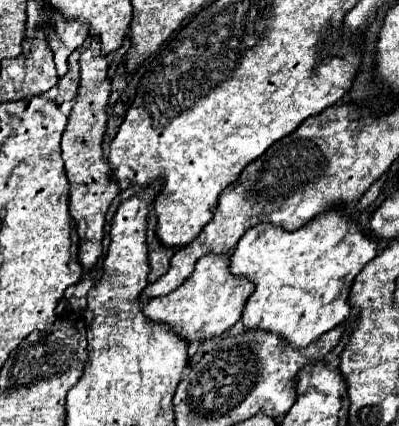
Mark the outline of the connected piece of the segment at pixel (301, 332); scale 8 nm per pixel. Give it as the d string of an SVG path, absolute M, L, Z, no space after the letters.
M341 209L325 211L321 217L315 217L315 221L309 221L305 227L293 233L283 231L269 223L259 223L241 237L241 241L237 243L237 247L229 257L229 271L235 277L245 277L255 283L255 291L247 299L241 315L245 331L275 333L279 339L287 341L293 349L307 347L309 343L319 339L323 333L335 329L349 317L351 307L347 303L347 293L351 289L351 283L375 255L377 255L375 239L363 235L353 221L343 217Z

